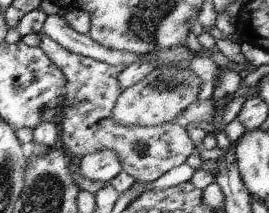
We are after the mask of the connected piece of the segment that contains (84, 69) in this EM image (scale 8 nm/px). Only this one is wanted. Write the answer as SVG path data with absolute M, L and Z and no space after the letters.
M42 31L38 48L61 70L65 78L65 98L58 116L58 138L63 150L75 161L86 158L97 150L115 150L120 169L134 181L151 182L169 169L185 163L191 149L185 129L177 124L164 123L151 127L119 126L111 120L111 108L122 90L117 86L117 74L124 66L109 66L85 56L65 51Z

